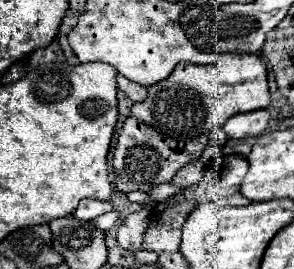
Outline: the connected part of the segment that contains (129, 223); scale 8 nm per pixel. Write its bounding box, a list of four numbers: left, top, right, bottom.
[118,208,148,252]

